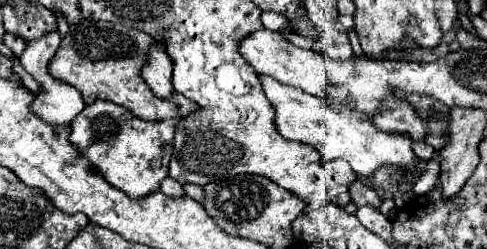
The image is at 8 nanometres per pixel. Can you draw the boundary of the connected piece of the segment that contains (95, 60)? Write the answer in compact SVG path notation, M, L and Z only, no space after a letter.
M83 21L83 23L75 23L69 27L67 35L63 35L61 39L61 45L55 53L55 57L49 61L49 75L57 81L63 81L67 85L73 85L83 101L89 105L97 99L107 99L107 101L113 101L117 105L123 105L127 109L131 109L137 117L141 119L171 119L171 117L187 117L187 113L191 113L191 109L195 109L195 103L193 101L187 101L185 97L179 97L177 93L173 93L171 99L163 101L159 97L155 97L149 89L147 89L147 83L141 79L141 67L145 63L145 57L147 57L147 49L151 45L153 37L139 31L139 29L129 29L129 27L123 27L119 23L105 23L105 21Z

